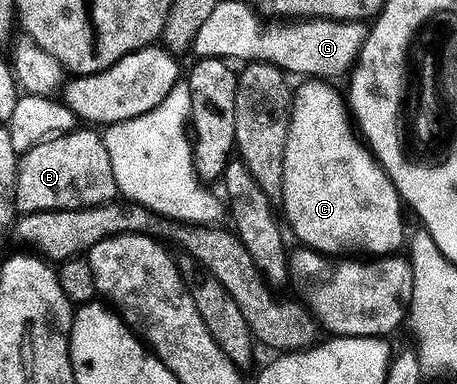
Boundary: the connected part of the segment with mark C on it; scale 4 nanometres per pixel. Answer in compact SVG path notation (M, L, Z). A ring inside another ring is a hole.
M310 80L301 89L295 91L292 105L292 118L289 120L288 126L288 141L286 142L286 170L284 171L284 198L282 207L284 207L284 216L288 219L288 224L292 227L292 232L301 241L301 245L311 248L313 252L320 252L324 256L333 258L352 258L359 254L364 258L383 258L385 256L394 256L401 251L400 247L405 247L406 234L404 238L404 212L406 216L406 205L400 199L398 190L394 186L394 182L386 174L386 170L377 161L376 157L372 155L371 148L358 135L357 129L354 127L353 121L347 103L340 95L333 89L334 86L321 80Z

